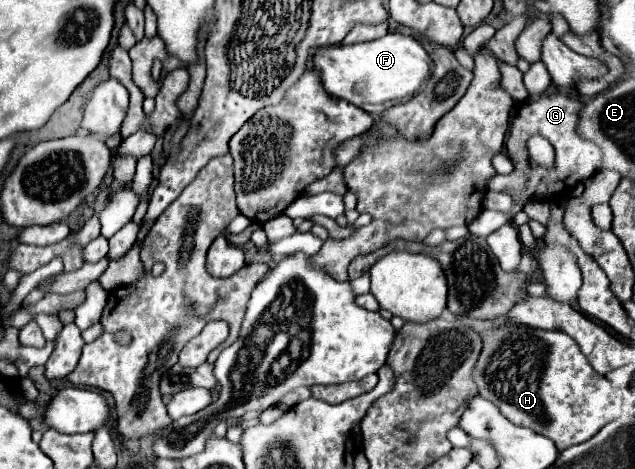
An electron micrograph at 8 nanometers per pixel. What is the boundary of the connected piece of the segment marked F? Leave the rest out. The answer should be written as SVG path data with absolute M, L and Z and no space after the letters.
M386 34L384 38L362 42L362 44L338 44L318 48L312 56L314 68L320 72L324 90L336 98L348 100L364 112L376 116L392 104L410 100L428 80L432 70L432 60L424 46L402 34Z

